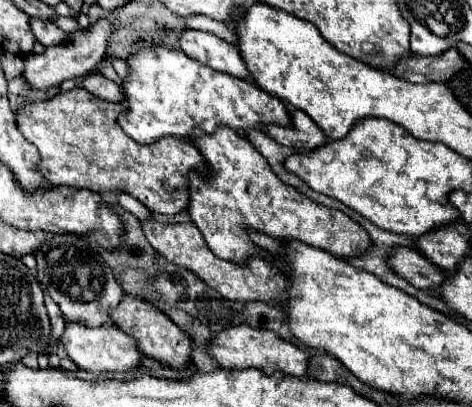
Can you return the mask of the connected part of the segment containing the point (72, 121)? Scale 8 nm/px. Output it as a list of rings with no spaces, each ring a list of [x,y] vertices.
[[[73,88],[69,92],[57,92],[53,98],[43,102],[25,102],[17,112],[17,128],[19,132],[37,146],[41,162],[37,166],[39,174],[53,186],[73,186],[73,188],[87,188],[93,192],[115,192],[123,190],[143,202],[151,212],[159,214],[177,214],[179,210],[187,208],[187,174],[191,168],[205,172],[201,154],[197,148],[181,138],[163,136],[163,140],[155,140],[153,144],[137,144],[131,136],[121,132],[117,124],[117,116],[123,114],[123,104],[105,102],[83,88]]]

